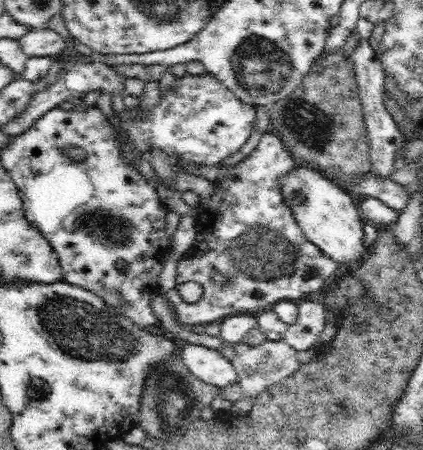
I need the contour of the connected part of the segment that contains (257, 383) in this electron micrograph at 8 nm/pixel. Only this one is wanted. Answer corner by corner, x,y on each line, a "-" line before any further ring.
266,338
259,346
252,347
243,341
230,344
235,348
235,355
230,363
238,374
238,382
247,397
256,401
257,395
264,391
266,387
274,383
282,382
286,377
290,377
300,366
297,351
287,342
282,340
272,341

